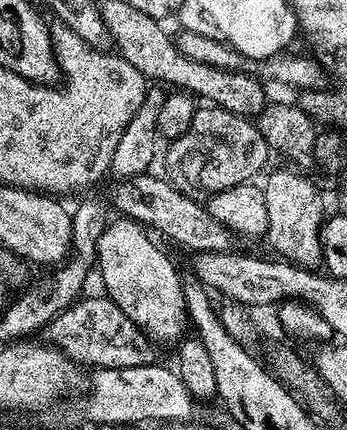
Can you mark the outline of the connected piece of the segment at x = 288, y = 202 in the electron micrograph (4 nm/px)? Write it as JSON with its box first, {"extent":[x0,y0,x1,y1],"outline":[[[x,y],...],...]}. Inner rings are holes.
{"extent":[263,167,327,270],"outline":[[[292,167],[281,168],[273,172],[263,183],[267,202],[267,241],[277,252],[276,255],[300,268],[317,270],[322,267],[321,259],[321,223],[324,222],[327,209],[317,193],[317,188],[300,171]]]}

